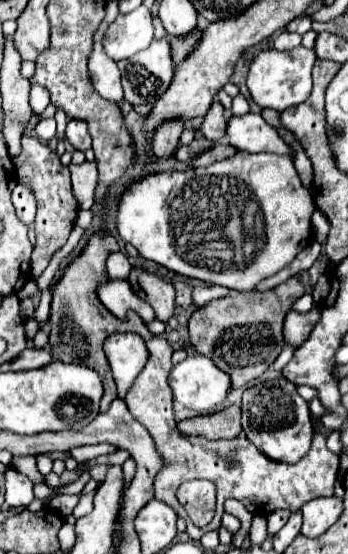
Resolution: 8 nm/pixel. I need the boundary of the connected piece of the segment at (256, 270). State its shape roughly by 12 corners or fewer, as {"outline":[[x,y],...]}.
{"outline":[[288,156],[150,174],[118,234],[250,292],[310,244]]}

